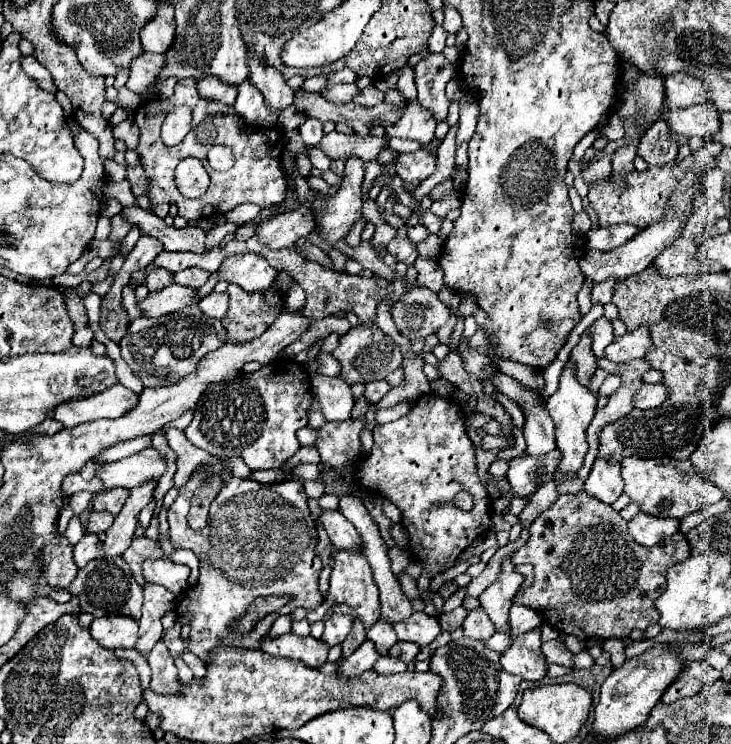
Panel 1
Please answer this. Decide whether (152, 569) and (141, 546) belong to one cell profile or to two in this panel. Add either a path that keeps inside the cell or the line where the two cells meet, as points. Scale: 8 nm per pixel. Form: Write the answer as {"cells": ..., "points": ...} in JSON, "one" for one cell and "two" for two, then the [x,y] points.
{"cells":"two","points":[[146,581],[145,576],[143,576],[142,573],[143,562],[145,560],[158,560],[159,558],[166,557]]}

